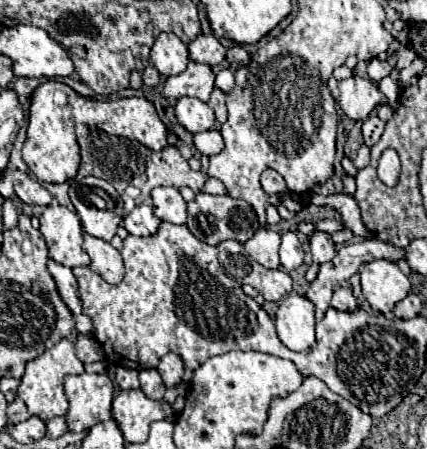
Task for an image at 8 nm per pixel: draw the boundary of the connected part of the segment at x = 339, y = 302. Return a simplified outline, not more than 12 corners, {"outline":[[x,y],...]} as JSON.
{"outline":[[337,287],[331,307],[355,311],[357,301],[349,287]]}

